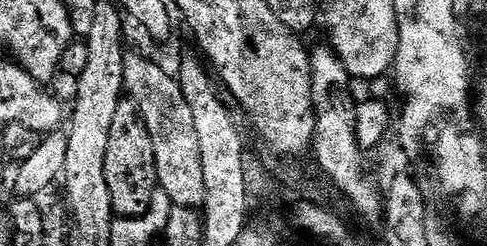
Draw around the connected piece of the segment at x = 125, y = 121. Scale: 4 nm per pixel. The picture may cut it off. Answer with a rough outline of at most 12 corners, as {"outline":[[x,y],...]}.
{"outline":[[138,108],[112,120],[104,177],[126,213],[156,195],[152,141]]}

